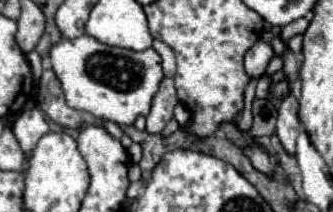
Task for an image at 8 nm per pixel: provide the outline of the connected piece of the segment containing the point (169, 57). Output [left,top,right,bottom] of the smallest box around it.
[153,39,175,77]

